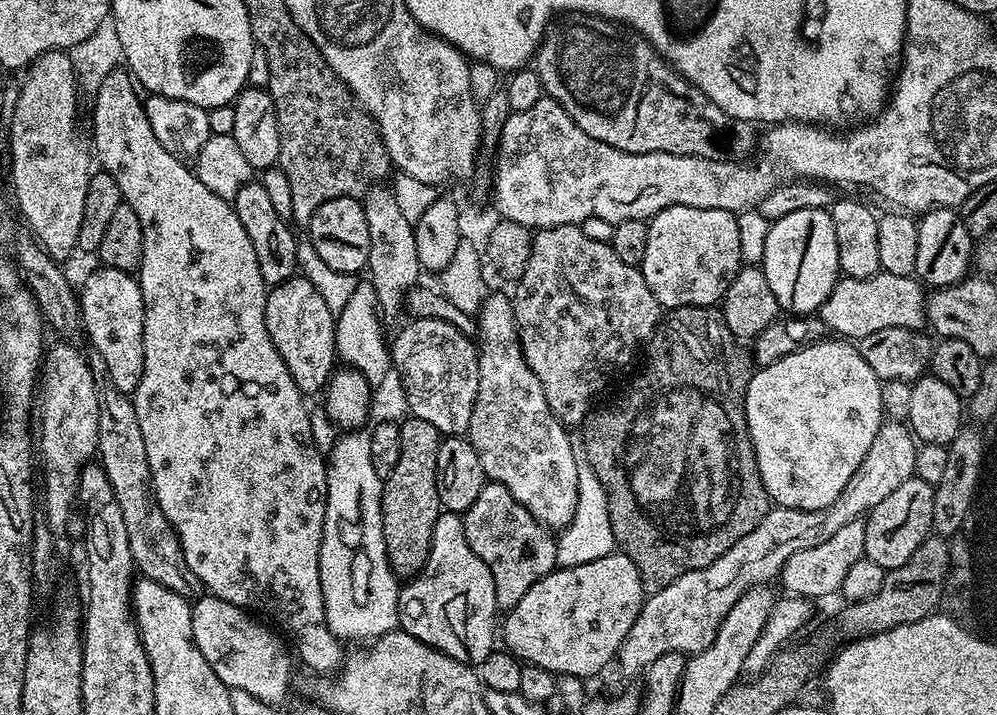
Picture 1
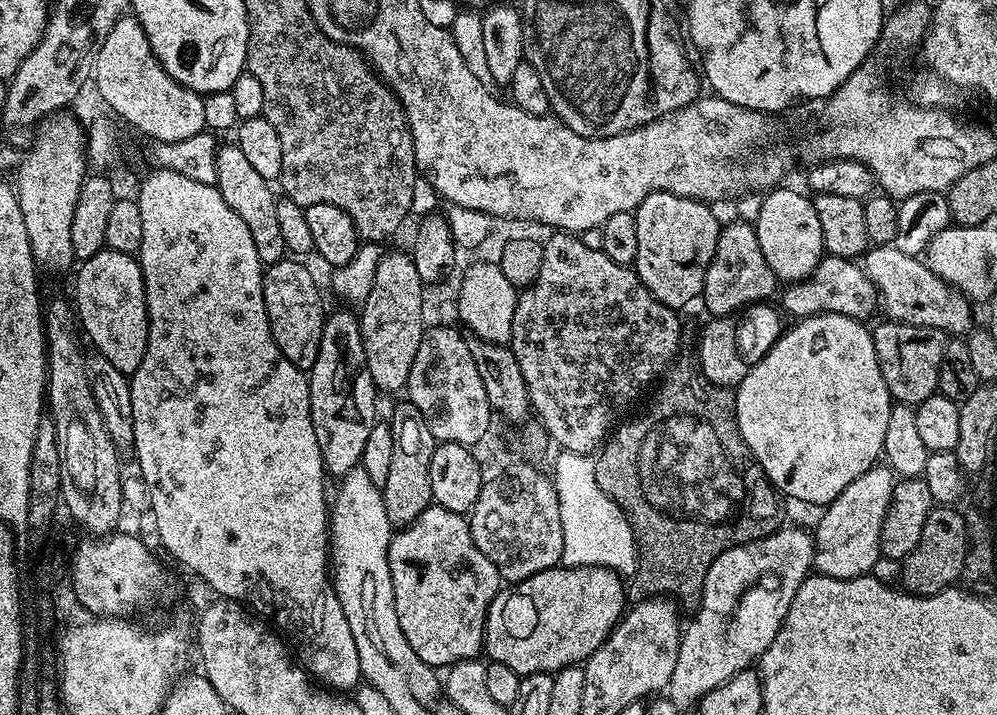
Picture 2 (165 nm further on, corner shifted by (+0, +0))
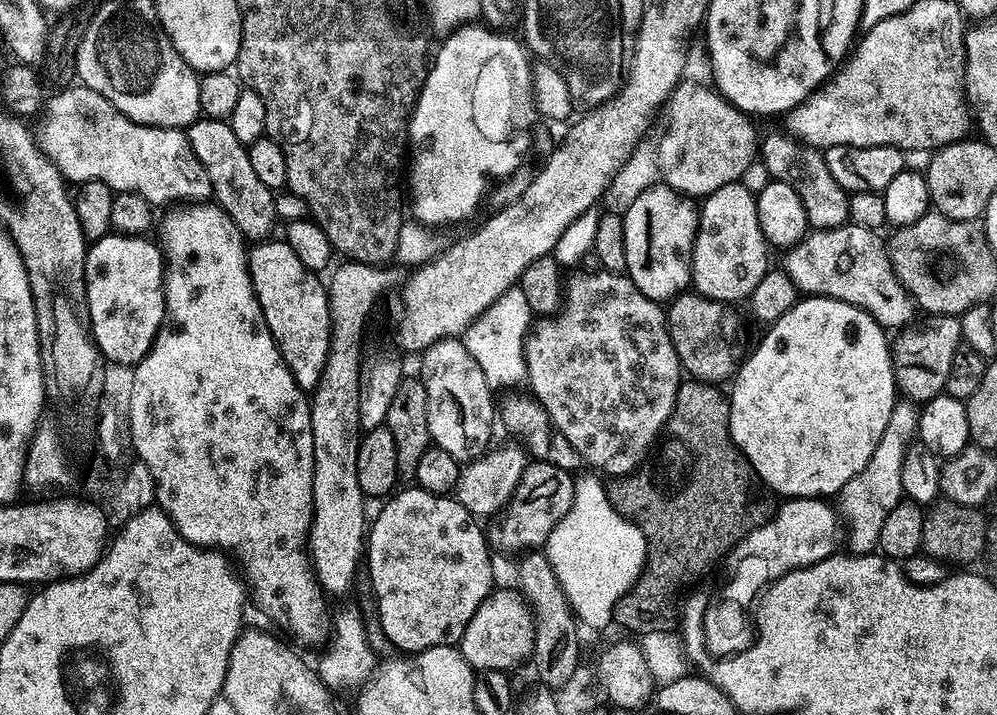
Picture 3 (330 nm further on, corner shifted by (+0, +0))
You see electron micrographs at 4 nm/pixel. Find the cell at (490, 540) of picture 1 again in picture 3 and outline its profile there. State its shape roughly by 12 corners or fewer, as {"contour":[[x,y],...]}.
{"contour":[[529,463],[500,540],[534,550],[572,509],[573,473]]}

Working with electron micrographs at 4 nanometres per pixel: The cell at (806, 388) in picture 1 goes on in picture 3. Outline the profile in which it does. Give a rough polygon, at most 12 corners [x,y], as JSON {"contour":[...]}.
{"contour":[[797,299],[731,381],[773,493],[835,497],[898,399],[885,329]]}

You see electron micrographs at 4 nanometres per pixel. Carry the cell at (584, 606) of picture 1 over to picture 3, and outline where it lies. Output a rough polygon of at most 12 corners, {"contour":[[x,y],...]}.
{"contour":[[495,589],[459,650],[473,671],[509,671],[533,650],[531,611]]}

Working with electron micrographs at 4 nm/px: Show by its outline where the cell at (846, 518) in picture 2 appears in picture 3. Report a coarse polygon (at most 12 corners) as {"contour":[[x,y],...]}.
{"contour":[[897,399],[890,422],[838,493],[853,553],[879,545],[905,499],[902,468],[920,408]]}

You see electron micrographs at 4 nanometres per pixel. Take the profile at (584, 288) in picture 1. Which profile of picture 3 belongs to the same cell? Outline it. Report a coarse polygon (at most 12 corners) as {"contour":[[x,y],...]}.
{"contour":[[567,281],[526,384],[589,469],[632,475],[676,404],[665,309]]}

